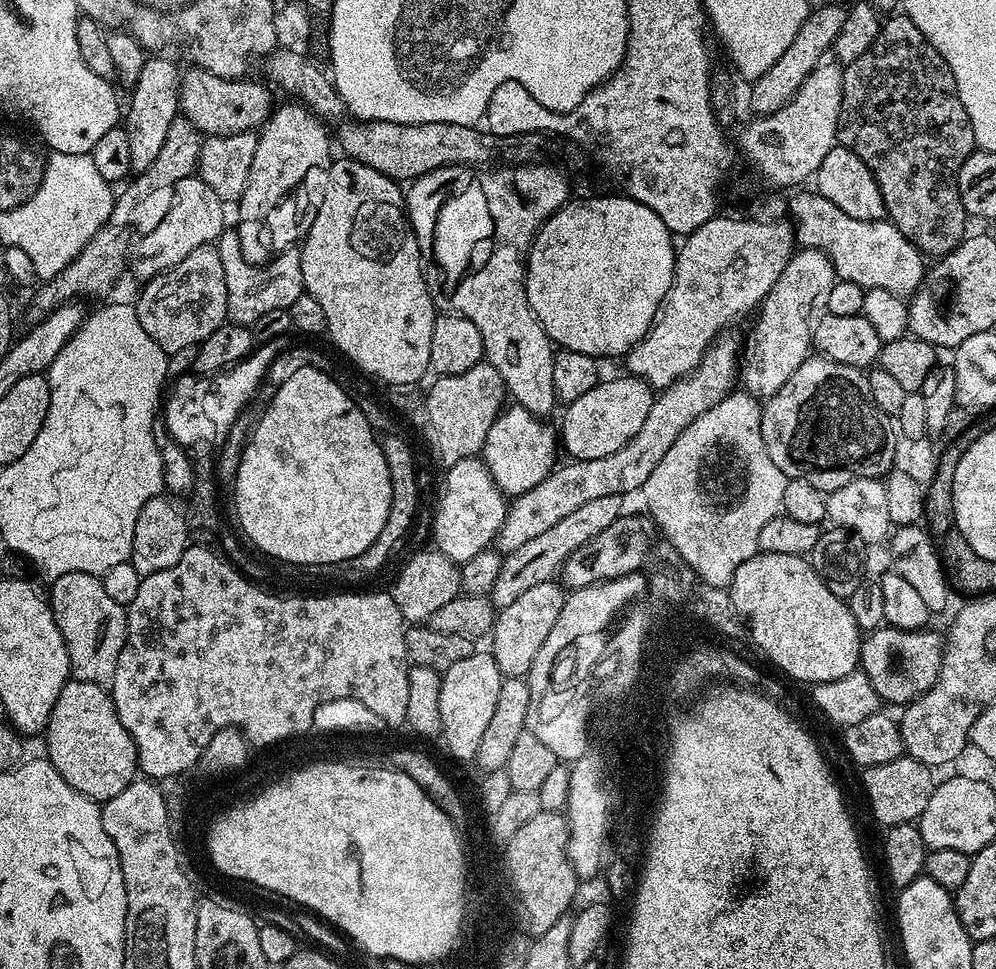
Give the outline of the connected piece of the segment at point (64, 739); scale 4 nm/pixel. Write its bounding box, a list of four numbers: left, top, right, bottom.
[47,678,137,800]

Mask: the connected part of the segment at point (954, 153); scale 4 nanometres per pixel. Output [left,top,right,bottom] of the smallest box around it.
[836,14,976,258]

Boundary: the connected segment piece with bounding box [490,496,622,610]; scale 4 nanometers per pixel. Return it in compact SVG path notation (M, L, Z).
M611 496L610 498L594 498L591 502L586 502L583 506L578 506L578 510L550 526L550 530L538 534L538 538L533 538L531 542L525 542L523 546L518 546L518 550L507 553L504 556L502 570L498 570L498 582L494 582L494 590L491 594L493 608L499 610L510 606L525 590L531 590L538 586L538 582L546 582L553 579L564 567L564 563L584 544L590 543L610 522L614 522L622 515L621 497Z

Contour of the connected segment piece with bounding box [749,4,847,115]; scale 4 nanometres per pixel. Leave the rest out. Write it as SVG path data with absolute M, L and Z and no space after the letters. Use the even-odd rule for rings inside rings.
M826 4L818 9L816 7L795 35L794 41L787 47L786 52L778 58L777 62L756 81L751 83L750 106L755 115L768 115L780 109L786 102L792 100L802 82L817 67L825 57L824 52L835 45L836 38L845 26L847 7L838 4Z

